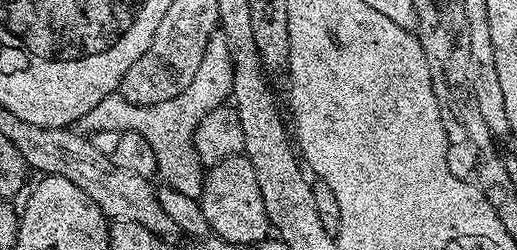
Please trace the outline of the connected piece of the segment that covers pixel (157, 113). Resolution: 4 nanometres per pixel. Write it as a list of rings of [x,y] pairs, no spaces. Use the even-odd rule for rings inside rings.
[[[219,35],[214,36],[208,41],[202,64],[199,65],[194,80],[187,85],[182,94],[153,106],[135,106],[119,93],[108,95],[78,120],[78,132],[84,135],[120,135],[131,131],[141,135],[153,149],[156,172],[158,177],[162,178],[162,184],[175,189],[177,193],[182,193],[183,197],[200,200],[205,167],[201,164],[193,137],[206,114],[222,106],[232,94],[233,67],[228,58],[229,46],[226,39]]]

